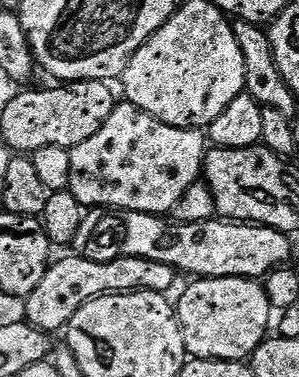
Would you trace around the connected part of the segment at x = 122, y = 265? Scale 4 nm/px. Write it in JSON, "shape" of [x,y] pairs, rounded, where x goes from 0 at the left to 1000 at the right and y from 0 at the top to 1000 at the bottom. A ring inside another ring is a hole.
{"shape":[[[278,679],[258,684],[214,684],[177,692],[161,708],[161,721],[137,756],[94,782],[84,806],[90,851],[127,867],[134,875],[184,881],[211,878],[227,851],[251,838],[261,817],[274,817],[301,796],[334,790],[348,780],[435,780],[445,769],[515,769],[525,775],[562,775],[562,767],[589,748],[592,719],[572,706],[535,700],[528,690],[488,690],[485,684],[398,684],[365,695],[318,695]]]}

